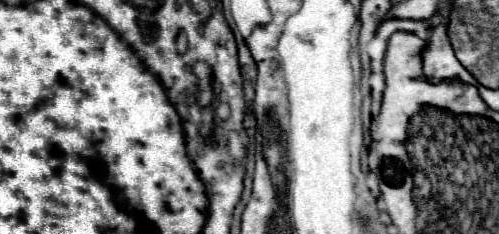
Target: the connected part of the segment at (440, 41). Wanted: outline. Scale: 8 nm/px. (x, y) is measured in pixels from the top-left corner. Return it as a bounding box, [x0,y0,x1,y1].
[422,20,456,82]

